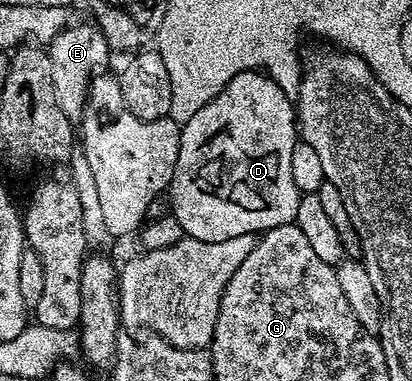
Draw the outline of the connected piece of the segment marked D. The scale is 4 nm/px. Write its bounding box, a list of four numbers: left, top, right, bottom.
[170,71,302,241]

